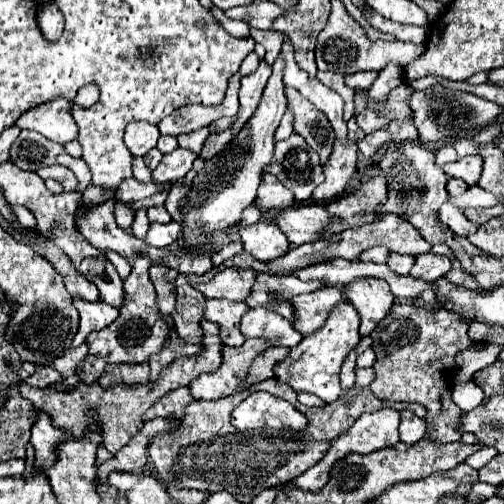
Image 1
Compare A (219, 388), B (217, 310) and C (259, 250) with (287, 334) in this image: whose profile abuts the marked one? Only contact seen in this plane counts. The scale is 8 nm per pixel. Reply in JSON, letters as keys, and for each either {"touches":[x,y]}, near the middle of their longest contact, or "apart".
{"A":{"touches":[261,337]},"B":{"touches":[240,324]},"C":"apart"}

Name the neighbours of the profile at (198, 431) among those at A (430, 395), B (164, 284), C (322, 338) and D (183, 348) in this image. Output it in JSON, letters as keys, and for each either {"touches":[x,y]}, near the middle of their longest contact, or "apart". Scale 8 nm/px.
{"A":{"touches":[399,400]},"B":"apart","C":{"touches":[286,383]},"D":"apart"}

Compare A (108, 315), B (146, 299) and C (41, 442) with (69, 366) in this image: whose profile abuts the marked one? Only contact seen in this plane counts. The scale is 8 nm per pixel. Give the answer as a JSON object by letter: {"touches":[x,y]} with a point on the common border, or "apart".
{"A":{"touches":[79,345]},"B":{"touches":[86,358]},"C":"apart"}

